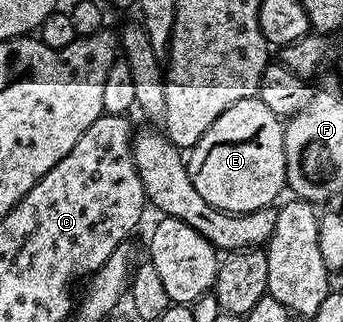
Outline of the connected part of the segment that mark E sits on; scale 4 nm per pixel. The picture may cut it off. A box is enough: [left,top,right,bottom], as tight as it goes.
[185,95,287,213]

